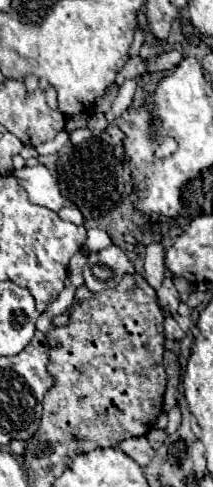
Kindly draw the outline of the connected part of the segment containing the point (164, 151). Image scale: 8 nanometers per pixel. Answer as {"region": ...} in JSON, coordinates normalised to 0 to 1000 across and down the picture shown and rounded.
{"region":[[[779,285],[751,294],[746,302],[728,310],[728,318],[742,324],[779,324],[817,314],[831,302],[831,294],[817,290],[817,285]]]}

